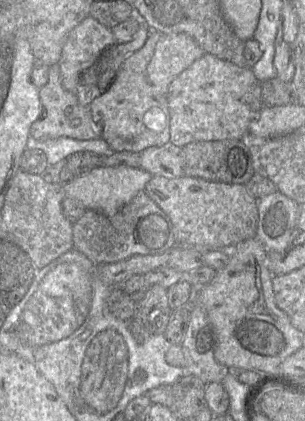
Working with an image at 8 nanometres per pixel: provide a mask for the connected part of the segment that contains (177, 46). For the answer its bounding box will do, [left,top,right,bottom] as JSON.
[88,31,205,153]

